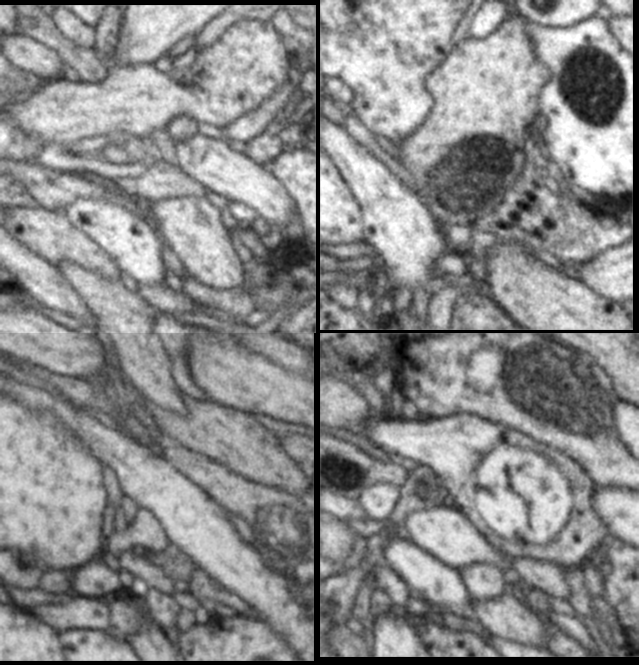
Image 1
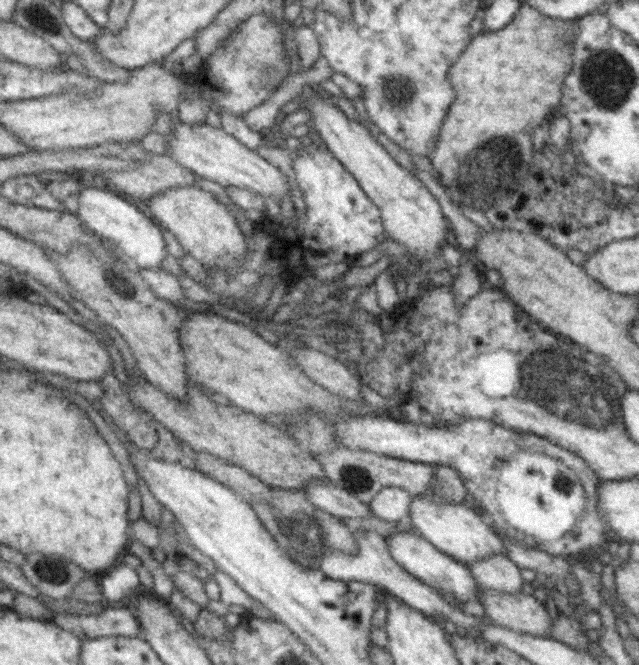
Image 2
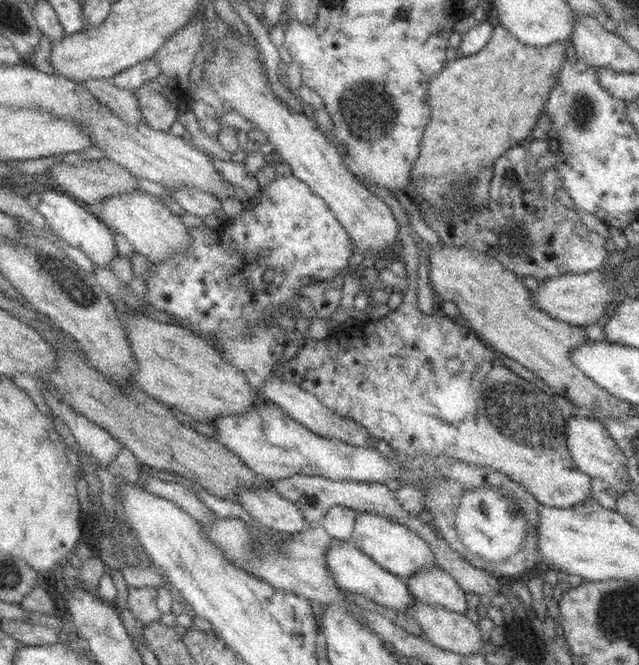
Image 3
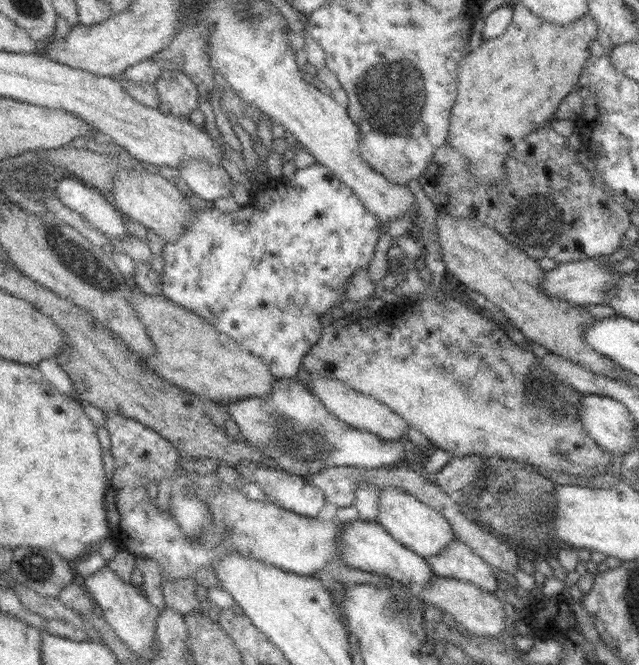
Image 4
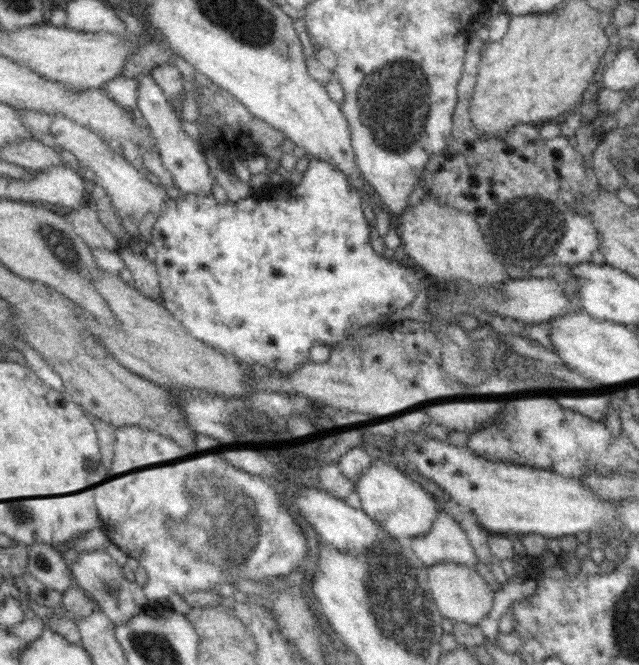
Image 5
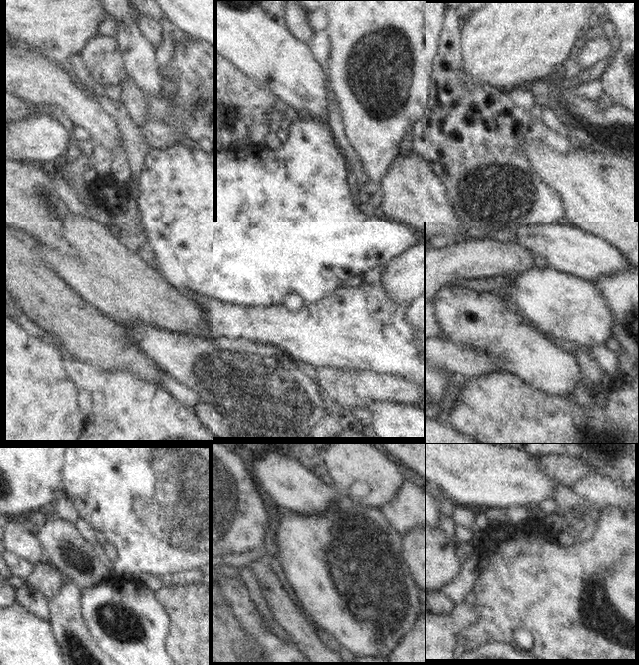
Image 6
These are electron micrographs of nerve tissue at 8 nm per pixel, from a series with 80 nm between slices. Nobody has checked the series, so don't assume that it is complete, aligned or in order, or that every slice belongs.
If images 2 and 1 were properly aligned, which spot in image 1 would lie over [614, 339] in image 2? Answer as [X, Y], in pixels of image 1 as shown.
[600, 342]

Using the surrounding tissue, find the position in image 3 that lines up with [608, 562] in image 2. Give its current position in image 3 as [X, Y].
[556, 592]

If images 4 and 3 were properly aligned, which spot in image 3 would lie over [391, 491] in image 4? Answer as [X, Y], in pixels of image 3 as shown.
[360, 506]

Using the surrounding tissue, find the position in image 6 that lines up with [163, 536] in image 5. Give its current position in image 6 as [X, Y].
[133, 512]

